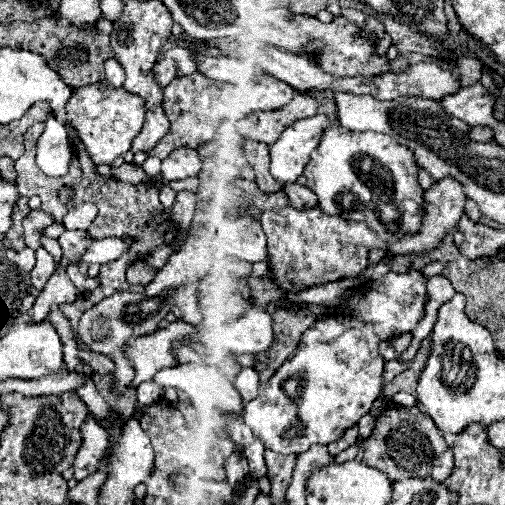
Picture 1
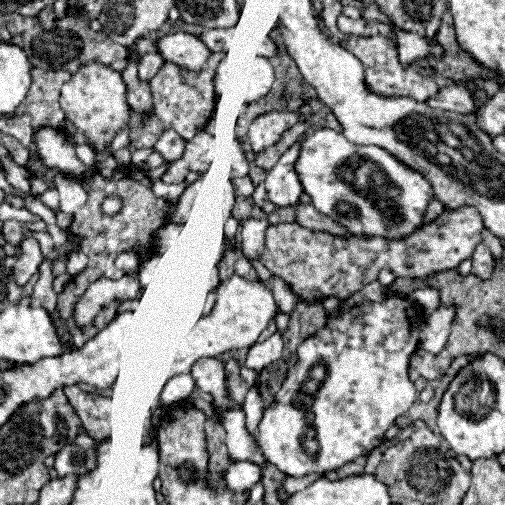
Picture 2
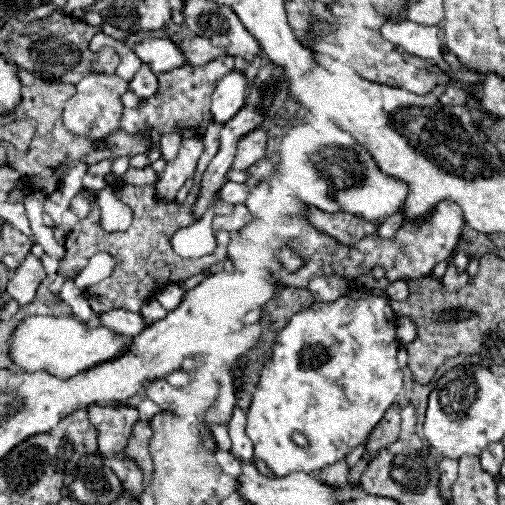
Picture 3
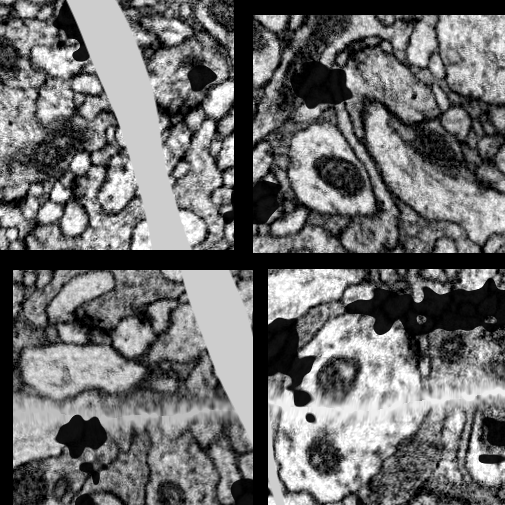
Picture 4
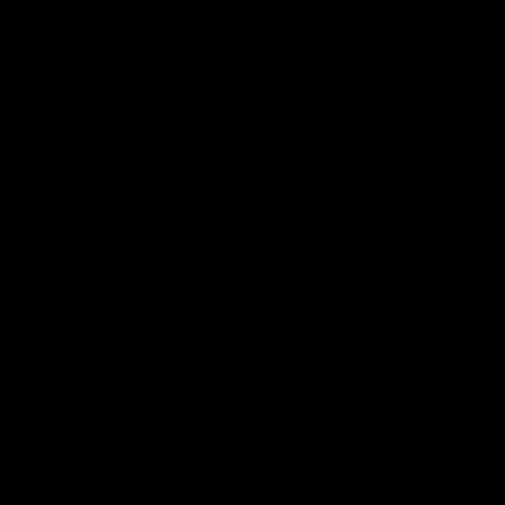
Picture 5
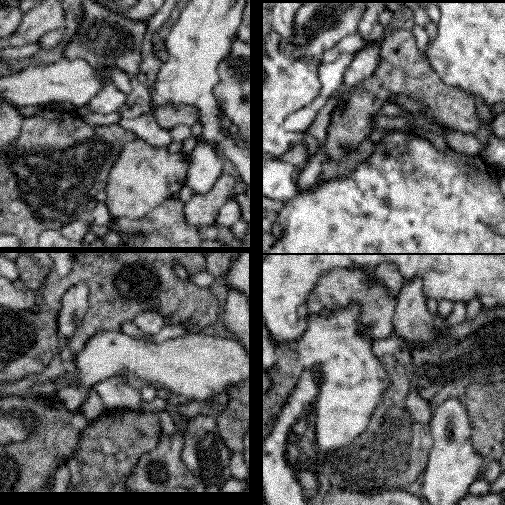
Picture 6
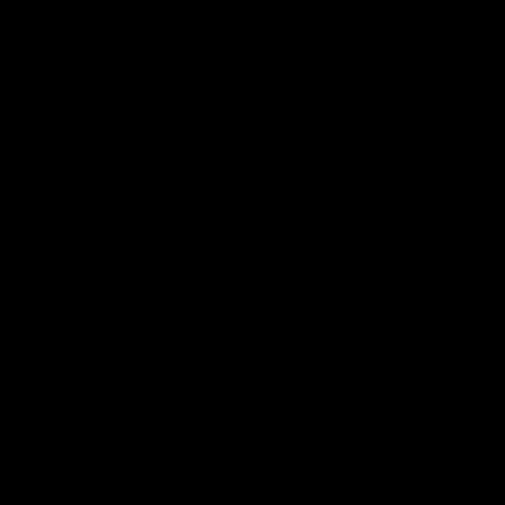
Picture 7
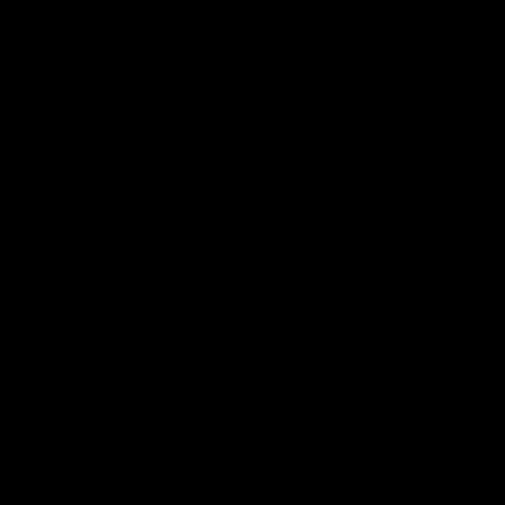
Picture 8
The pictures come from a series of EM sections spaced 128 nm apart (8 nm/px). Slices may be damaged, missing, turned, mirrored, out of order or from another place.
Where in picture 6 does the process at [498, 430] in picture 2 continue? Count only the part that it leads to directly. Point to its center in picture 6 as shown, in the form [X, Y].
[454, 465]

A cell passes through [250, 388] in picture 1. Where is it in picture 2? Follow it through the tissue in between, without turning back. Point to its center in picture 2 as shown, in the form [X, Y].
[253, 405]

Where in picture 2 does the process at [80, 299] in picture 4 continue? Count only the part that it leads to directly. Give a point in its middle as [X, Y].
[77, 262]

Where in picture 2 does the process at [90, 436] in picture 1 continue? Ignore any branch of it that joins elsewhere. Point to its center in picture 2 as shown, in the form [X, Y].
[79, 459]

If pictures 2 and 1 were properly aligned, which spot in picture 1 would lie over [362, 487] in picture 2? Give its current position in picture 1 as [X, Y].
[349, 472]

